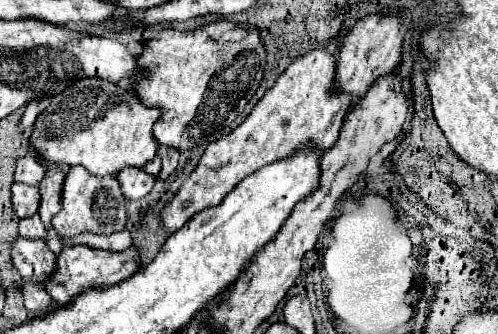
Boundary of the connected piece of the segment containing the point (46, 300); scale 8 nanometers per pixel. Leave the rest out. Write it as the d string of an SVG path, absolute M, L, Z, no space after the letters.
M23 279L21 285L21 293L23 293L23 303L27 307L27 311L31 311L35 317L45 317L47 313L51 313L55 307L55 299L45 291L45 287L37 281L31 279Z

